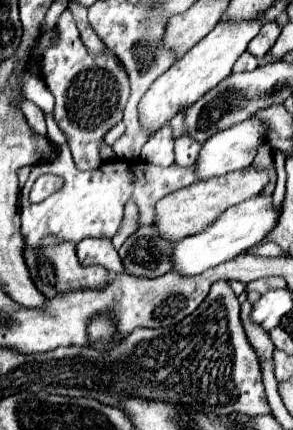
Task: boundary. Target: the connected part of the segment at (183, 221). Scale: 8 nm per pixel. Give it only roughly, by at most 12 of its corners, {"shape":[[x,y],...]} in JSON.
{"shape":[[250,165],[156,203],[158,235],[180,241],[228,207],[260,195],[268,171]]}

